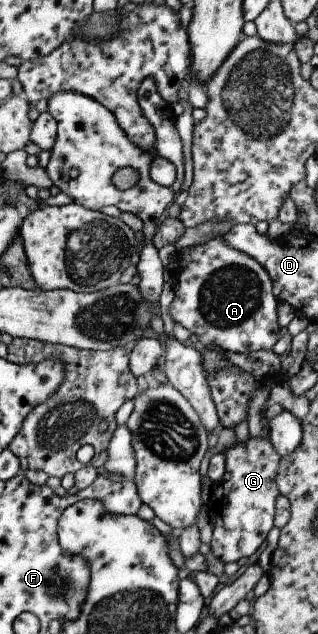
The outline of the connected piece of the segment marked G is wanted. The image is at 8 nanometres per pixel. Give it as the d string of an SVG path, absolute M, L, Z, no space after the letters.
M264 435L259 437L247 437L244 443L235 439L235 445L221 453L225 459L225 471L219 481L211 483L210 497L205 503L207 507L207 519L211 521L212 534L210 539L210 551L213 557L225 563L235 563L240 558L252 559L263 548L265 537L272 527L274 518L274 503L279 495L275 485L275 474L280 456L273 445Z

